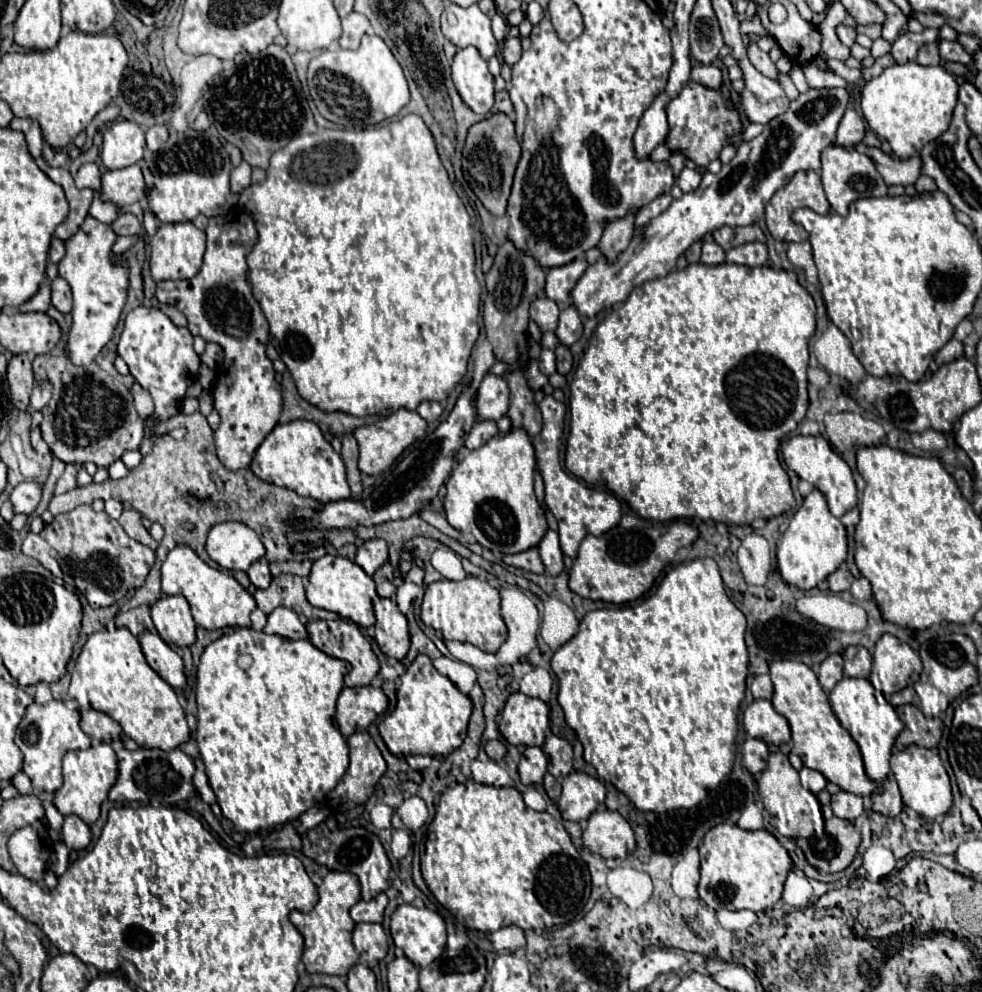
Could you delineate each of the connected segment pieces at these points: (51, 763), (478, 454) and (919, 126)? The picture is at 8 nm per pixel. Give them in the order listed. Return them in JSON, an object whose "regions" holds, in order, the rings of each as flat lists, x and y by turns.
{"regions":[[[51,700,47,704,33,702,27,708,25,718,21,720,15,736,15,744,25,756,23,772,31,778,35,792,49,792,55,794,61,784,61,760,69,750,83,750,91,746,91,738,79,726,81,714,73,706,65,704,63,700]],[[523,428,495,434,481,448,471,450,447,480,445,514,453,528,471,534,483,548,517,554,537,546,547,532,545,514,533,492,535,450]],[[917,62,895,64,865,84,865,88,861,92,861,110,863,110,863,116,865,116,871,132,885,138,891,144,893,154,897,158,905,160,905,158,919,154,927,142,939,138,949,128,953,108,957,104,957,90,959,90,959,86,955,82,955,76,949,74,943,66,921,66]]]}

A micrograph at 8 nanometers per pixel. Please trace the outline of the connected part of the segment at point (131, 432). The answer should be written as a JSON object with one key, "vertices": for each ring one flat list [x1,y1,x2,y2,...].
{"vertices":[[53,306,47,314,51,318,57,318,61,326,61,344,43,356,37,356,33,360,33,372,37,382,49,380,53,384,53,396,41,410,43,440,47,442,51,454,65,464,93,462,97,466,109,466,115,460,119,460,123,452,139,450,139,444,145,436,145,422,139,420,137,414,127,416,133,408,131,386,135,380,133,376,121,376,113,366,113,360,117,356,117,342,111,340,87,370,73,366,63,354,63,344,71,326,71,316,57,312]]}

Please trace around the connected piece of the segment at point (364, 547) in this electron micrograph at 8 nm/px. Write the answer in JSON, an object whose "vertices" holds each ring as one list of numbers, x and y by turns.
{"vertices":[[367,540,357,548,357,556,355,562,369,574,373,576,373,572,387,562,387,544,383,540]]}

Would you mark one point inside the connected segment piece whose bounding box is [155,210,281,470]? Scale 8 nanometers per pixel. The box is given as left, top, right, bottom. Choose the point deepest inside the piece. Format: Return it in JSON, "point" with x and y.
{"point":[218,303]}

